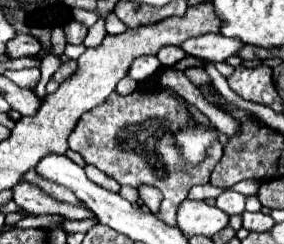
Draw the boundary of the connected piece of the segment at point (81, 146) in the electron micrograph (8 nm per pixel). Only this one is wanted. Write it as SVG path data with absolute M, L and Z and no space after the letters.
M137 90L127 96L119 96L113 92L111 98L87 110L79 118L75 130L69 136L69 148L79 152L87 164L97 166L119 184L157 186L163 192L163 204L157 218L167 226L175 226L177 206L187 198L189 188L195 184L207 184L215 164L223 156L223 146L217 142L203 166L183 166L179 148L175 146L175 142L171 142L171 130L179 126L179 118L183 118L183 114L189 114L187 104L179 102L163 90Z

